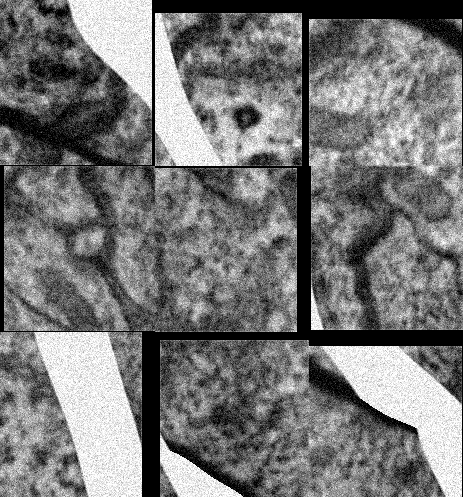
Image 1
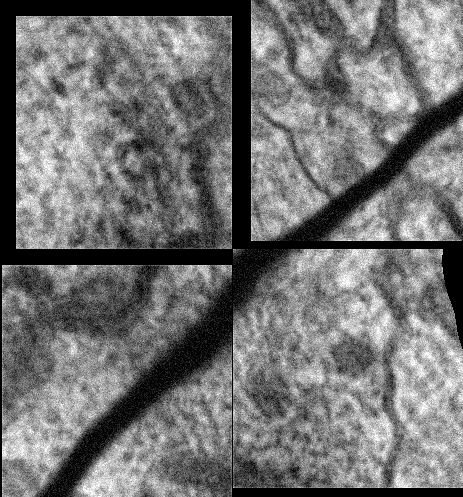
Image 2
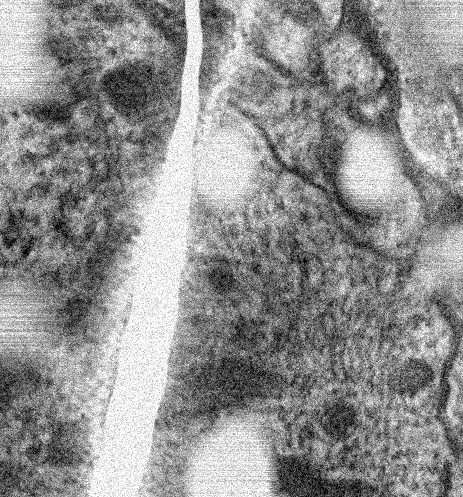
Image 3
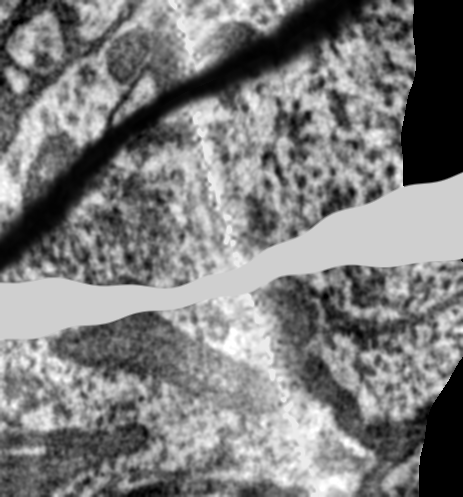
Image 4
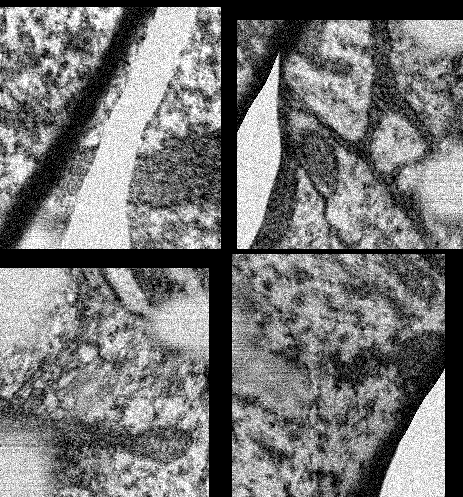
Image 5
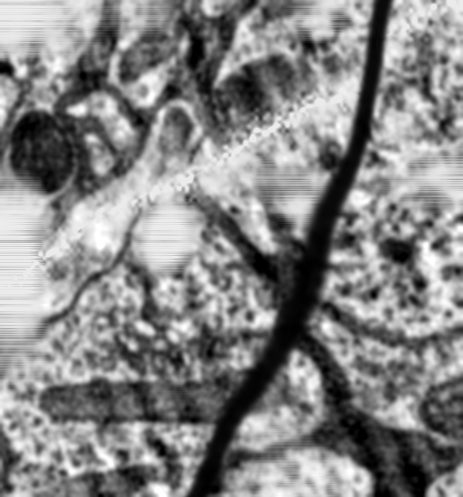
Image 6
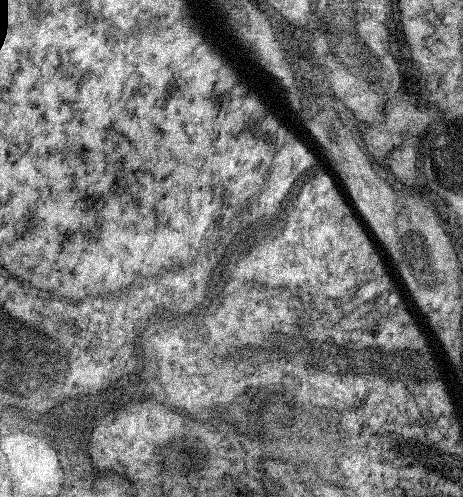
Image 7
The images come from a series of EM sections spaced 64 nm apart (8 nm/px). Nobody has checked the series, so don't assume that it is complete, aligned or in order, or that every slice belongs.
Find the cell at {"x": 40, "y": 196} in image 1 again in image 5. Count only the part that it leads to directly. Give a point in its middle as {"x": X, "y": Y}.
{"x": 396, "y": 142}

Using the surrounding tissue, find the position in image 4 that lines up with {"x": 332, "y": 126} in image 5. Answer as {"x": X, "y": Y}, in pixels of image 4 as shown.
{"x": 101, "y": 35}

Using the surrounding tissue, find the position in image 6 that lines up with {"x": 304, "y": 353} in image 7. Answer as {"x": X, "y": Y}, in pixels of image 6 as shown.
{"x": 220, "y": 401}

